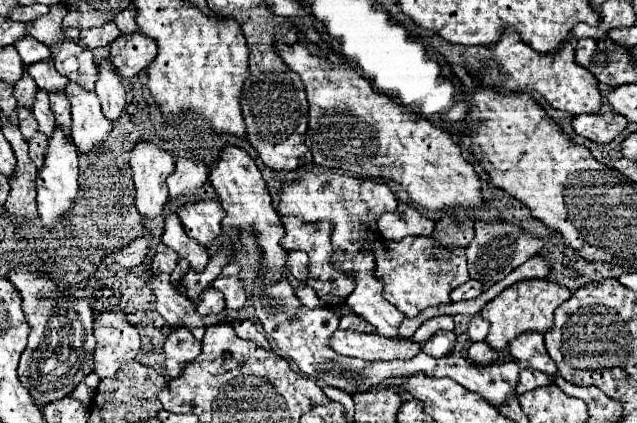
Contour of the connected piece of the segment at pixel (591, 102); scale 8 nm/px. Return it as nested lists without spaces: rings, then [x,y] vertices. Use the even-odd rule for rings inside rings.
[[[505,28],[497,44],[491,46],[493,60],[497,62],[501,74],[505,76],[503,86],[511,92],[533,90],[539,92],[553,108],[567,110],[573,116],[577,114],[597,114],[601,108],[601,94],[597,88],[597,78],[575,64],[575,46],[573,42],[563,42],[553,54],[537,54],[531,46],[521,42],[519,34],[511,28]]]

